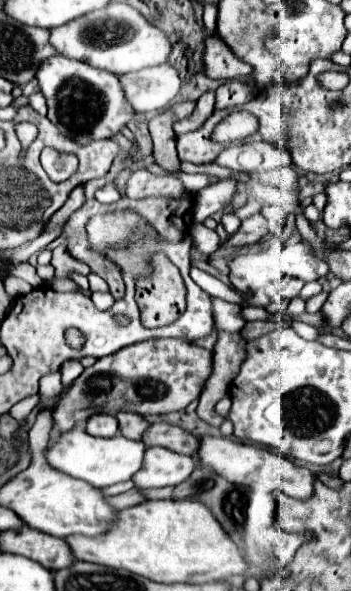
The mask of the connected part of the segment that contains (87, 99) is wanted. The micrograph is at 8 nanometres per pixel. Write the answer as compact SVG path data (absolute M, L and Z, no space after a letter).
M58 54L42 62L36 80L48 104L48 120L62 136L74 140L78 146L88 146L96 140L106 140L118 134L134 116L134 108L124 96L120 78L108 70L100 70L86 62L70 60Z

